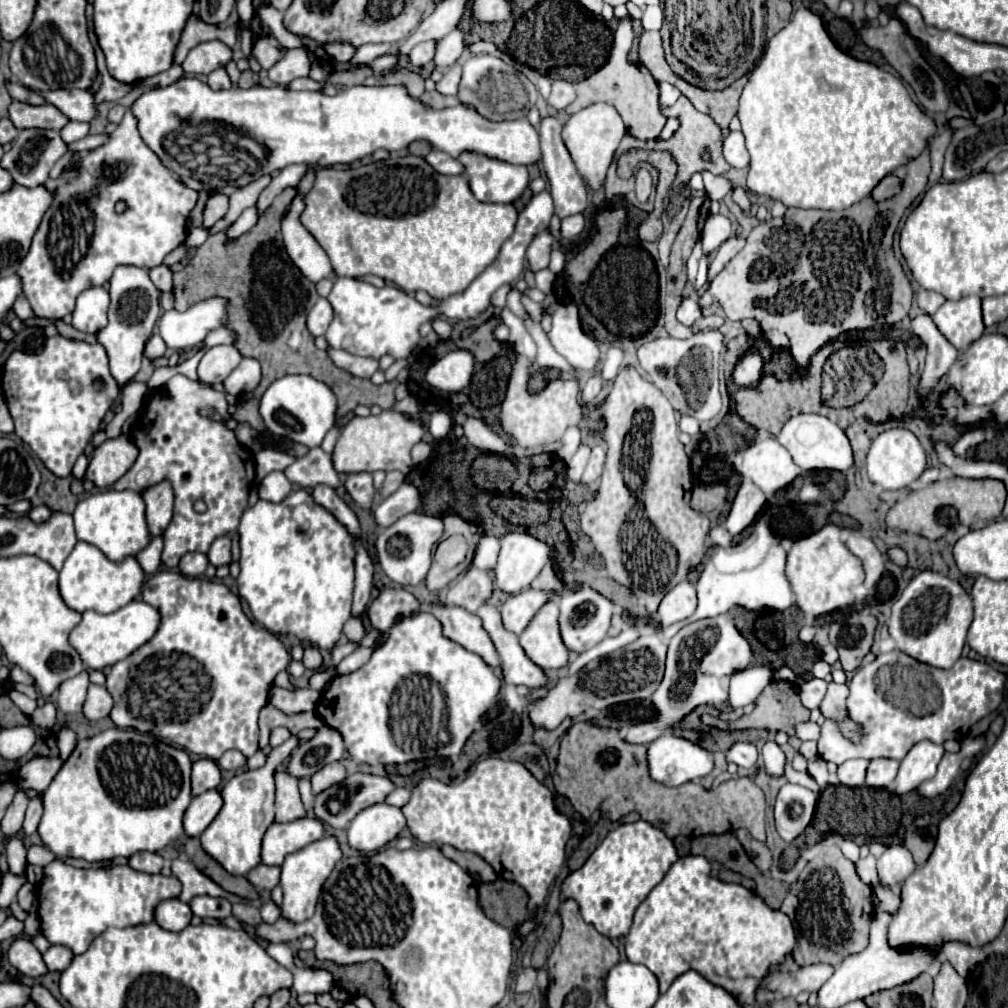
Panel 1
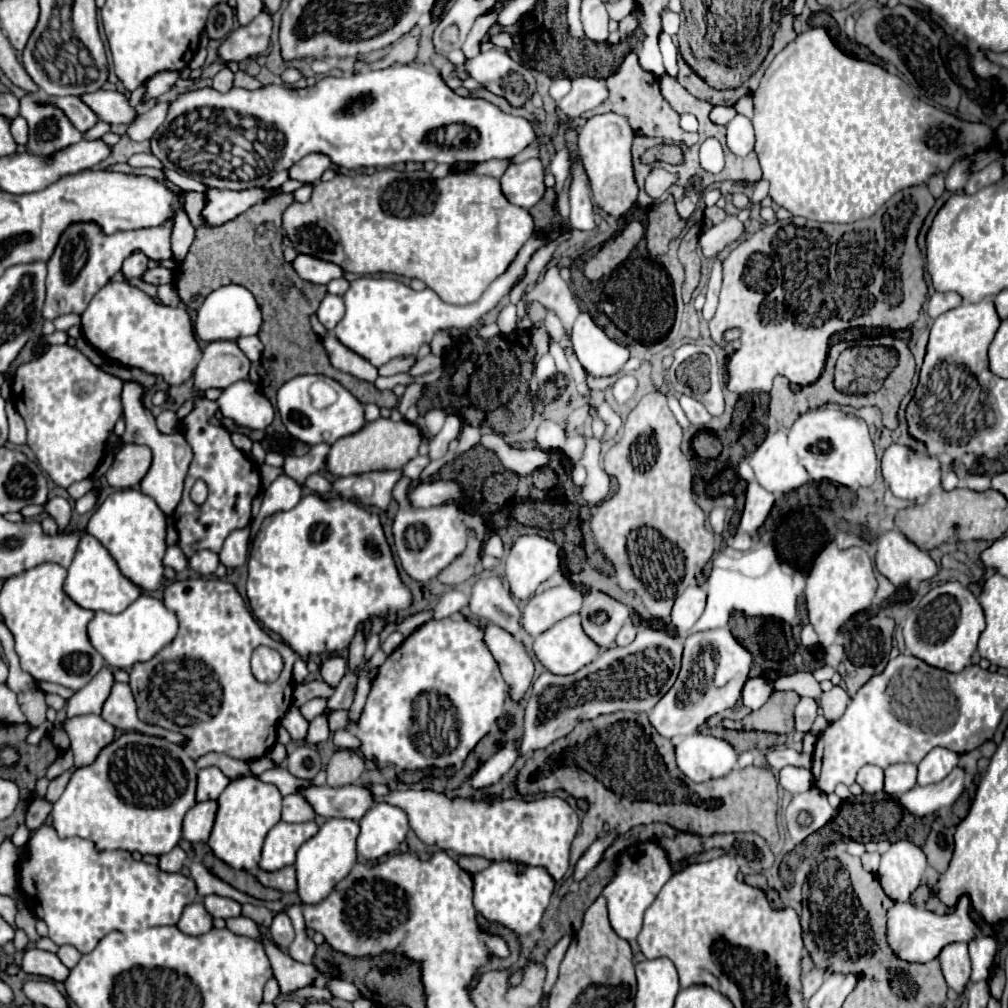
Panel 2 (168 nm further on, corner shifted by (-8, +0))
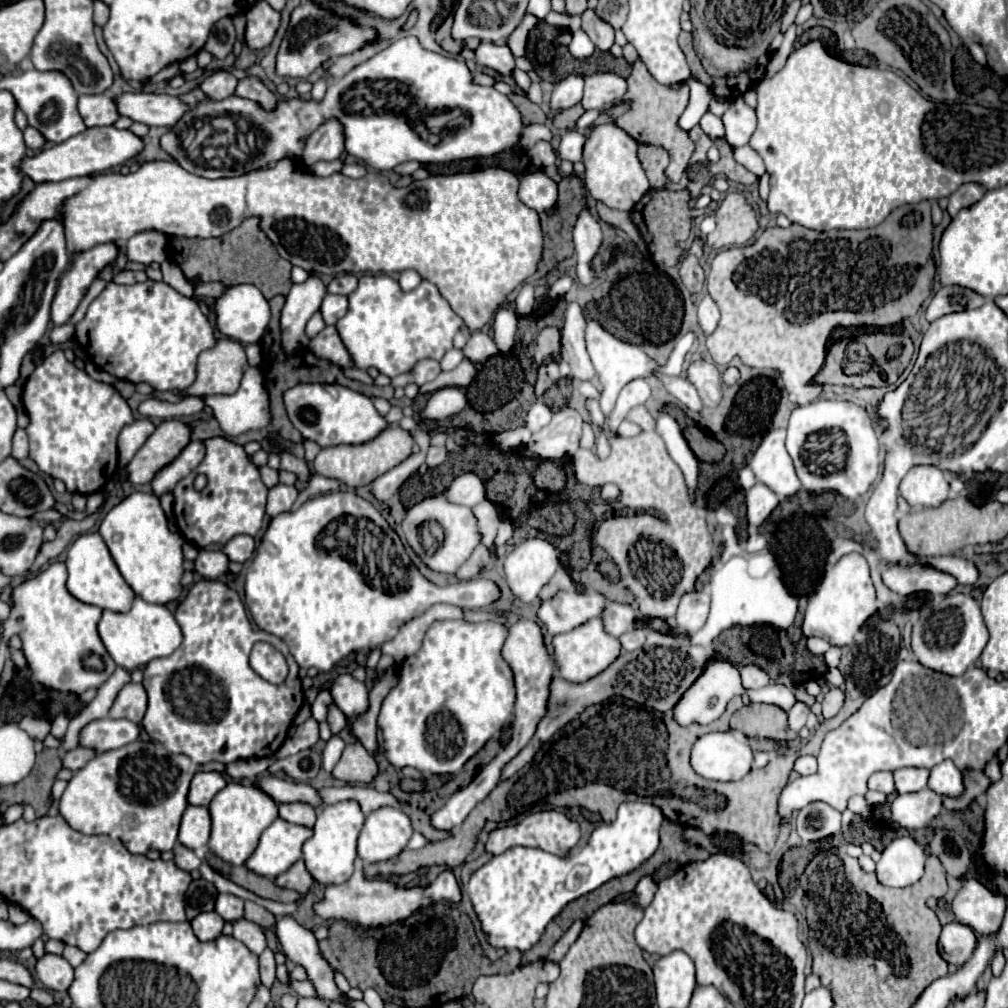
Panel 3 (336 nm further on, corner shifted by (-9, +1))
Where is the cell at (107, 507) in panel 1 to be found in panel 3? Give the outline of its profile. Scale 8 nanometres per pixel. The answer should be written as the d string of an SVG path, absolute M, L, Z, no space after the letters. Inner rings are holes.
M132 493L114 505L100 523L100 535L108 545L122 577L148 603L170 603L180 597L182 579L182 545L184 539L170 533L160 499L152 493Z

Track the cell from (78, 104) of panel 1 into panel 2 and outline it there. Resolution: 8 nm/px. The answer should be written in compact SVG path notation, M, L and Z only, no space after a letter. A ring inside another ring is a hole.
M97 90L93 94L81 96L91 110L109 124L133 124L137 120L135 108L129 104L129 98L121 92L111 92L111 90Z

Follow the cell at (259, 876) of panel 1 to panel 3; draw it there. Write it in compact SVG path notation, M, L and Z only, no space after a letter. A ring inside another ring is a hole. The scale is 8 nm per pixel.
M300 859L300 861L296 861L288 871L284 871L282 875L278 875L278 877L274 879L274 883L280 885L280 887L286 887L286 889L294 889L294 891L298 891L300 895L304 895L314 881L312 881L310 873L306 871L304 861Z

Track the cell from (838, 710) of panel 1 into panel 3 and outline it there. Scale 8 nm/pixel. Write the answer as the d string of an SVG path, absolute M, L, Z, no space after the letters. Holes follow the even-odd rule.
M830 689L822 701L822 717L824 719L834 717L840 711L842 703L844 703L844 693L840 689Z

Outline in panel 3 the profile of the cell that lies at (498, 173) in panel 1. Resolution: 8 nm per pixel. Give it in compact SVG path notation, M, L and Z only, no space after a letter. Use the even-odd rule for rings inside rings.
M544 171L522 173L520 175L518 197L526 207L530 207L530 209L540 213L544 209L550 209L556 203L558 187Z

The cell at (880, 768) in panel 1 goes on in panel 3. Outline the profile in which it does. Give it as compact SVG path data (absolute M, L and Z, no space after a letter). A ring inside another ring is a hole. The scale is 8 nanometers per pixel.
M902 767L894 771L894 781L896 781L896 791L898 793L912 793L920 791L926 787L928 781L928 769L918 769L918 767Z

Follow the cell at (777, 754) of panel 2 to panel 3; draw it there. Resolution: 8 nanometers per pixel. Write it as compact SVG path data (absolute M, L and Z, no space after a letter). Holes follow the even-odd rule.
M812 755L798 757L796 763L794 763L794 771L798 775L810 775L810 773L814 773L816 771L816 757L812 757Z

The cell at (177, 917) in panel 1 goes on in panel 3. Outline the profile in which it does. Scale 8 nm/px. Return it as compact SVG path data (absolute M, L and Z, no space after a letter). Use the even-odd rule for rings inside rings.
M210 911L210 913L200 913L196 915L192 921L190 921L192 929L194 929L194 935L200 939L200 941L212 941L216 939L220 933L222 933L222 917L218 917L218 913Z

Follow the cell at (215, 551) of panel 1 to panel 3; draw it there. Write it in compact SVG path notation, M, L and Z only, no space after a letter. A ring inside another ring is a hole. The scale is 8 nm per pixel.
M236 535L236 537L232 537L226 545L222 545L220 549L222 549L222 553L224 553L230 561L246 563L246 561L252 557L254 547L256 547L254 537L250 535Z

